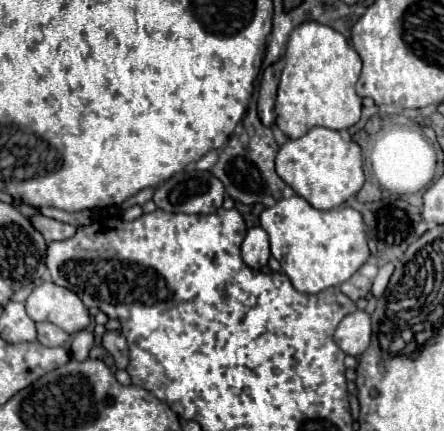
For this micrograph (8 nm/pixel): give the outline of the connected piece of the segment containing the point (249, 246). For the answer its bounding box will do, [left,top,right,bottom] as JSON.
[240,226,270,269]

